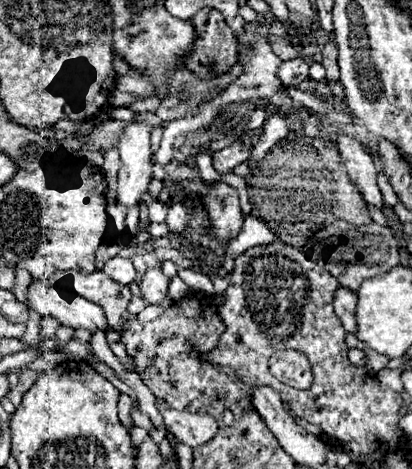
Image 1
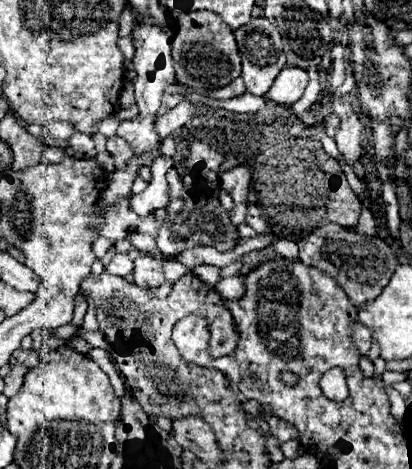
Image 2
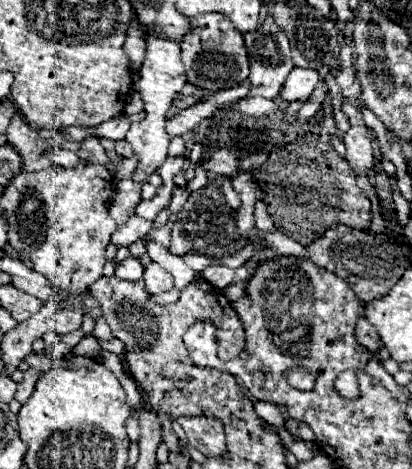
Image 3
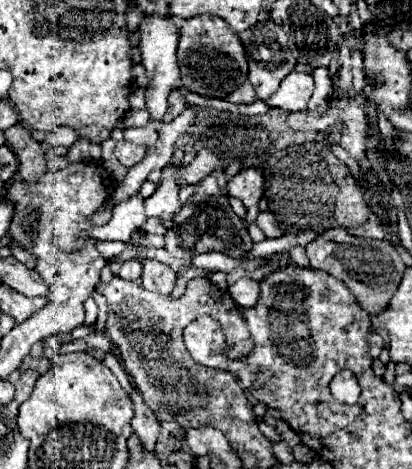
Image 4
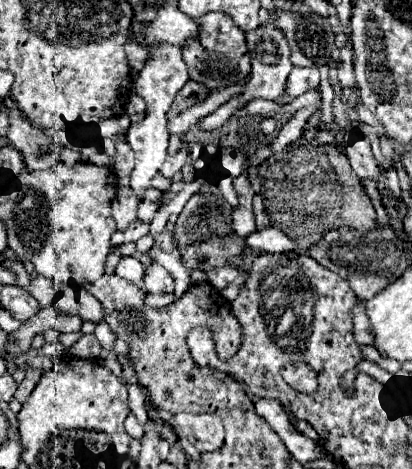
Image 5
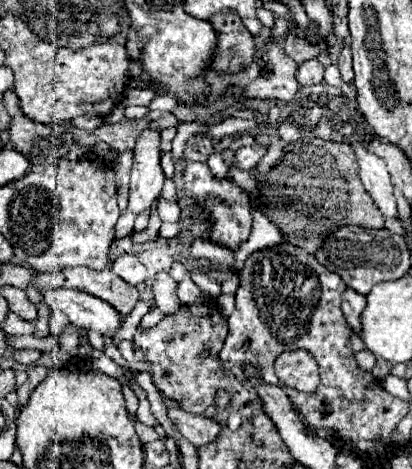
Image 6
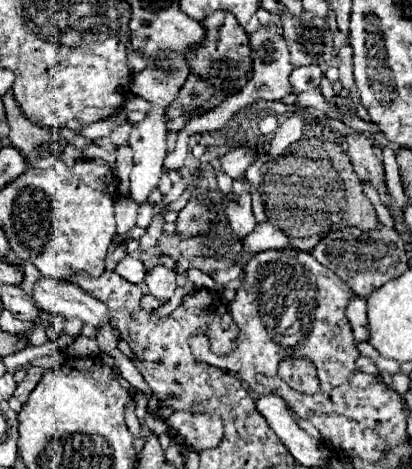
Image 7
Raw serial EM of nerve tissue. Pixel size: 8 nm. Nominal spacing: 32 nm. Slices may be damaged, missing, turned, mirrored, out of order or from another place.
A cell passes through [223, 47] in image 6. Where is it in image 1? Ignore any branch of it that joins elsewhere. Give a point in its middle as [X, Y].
[217, 51]

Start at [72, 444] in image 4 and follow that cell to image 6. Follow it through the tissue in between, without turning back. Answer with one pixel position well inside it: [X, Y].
[78, 444]

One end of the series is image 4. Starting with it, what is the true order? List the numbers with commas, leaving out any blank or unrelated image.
4, 2, 3, 5, 7, 1, 6

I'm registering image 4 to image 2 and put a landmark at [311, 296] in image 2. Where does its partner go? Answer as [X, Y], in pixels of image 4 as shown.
[321, 298]

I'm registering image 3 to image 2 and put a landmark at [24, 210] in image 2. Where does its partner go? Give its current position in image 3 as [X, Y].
[33, 216]

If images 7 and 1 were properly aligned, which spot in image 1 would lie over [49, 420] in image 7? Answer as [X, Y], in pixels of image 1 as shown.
[43, 423]

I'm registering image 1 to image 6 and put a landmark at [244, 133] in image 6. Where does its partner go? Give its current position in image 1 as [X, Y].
[231, 131]

